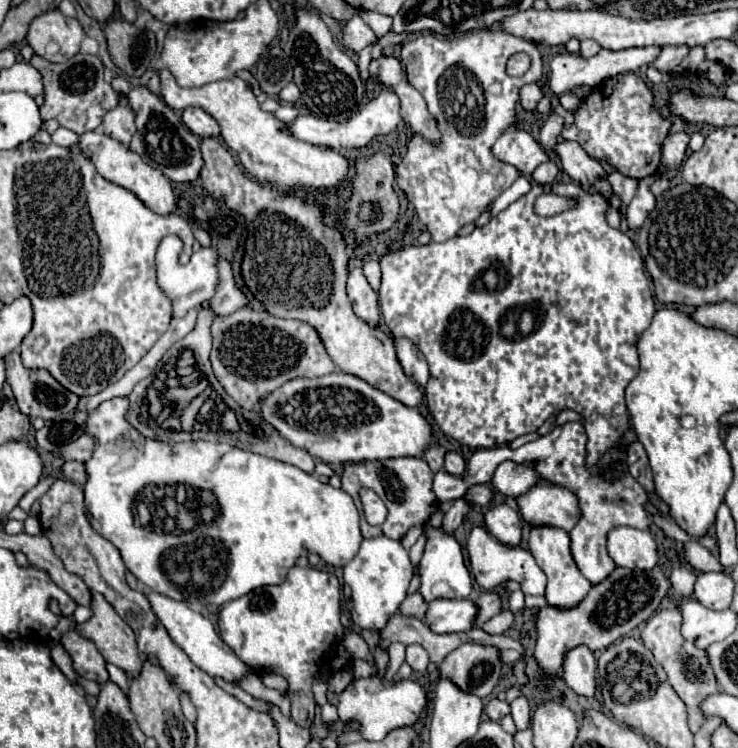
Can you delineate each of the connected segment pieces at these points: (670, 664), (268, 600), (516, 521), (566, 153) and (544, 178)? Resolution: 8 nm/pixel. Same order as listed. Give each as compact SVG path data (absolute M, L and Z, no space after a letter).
M663 608L653 618L647 620L647 626L641 632L641 640L647 644L647 648L651 648L655 660L663 664L669 676L669 684L675 688L675 692L687 706L689 728L697 732L709 720L701 710L701 702L709 698L711 694L721 694L721 690L717 686L717 678L713 674L713 666L709 662L707 650L685 642L685 638L681 636L681 622L683 622L683 616L679 608Z
M293 566L287 580L279 586L257 588L237 600L231 600L219 612L219 630L223 642L253 670L275 672L289 680L287 696L291 700L291 718L295 724L309 728L315 714L315 700L311 692L311 680L319 672L325 656L343 640L343 626L339 620L341 612L341 584L333 572L317 568Z
M497 504L485 514L485 528L503 544L507 546L519 546L521 544L521 532L523 532L523 520L517 510L513 510L507 504Z
M557 142L555 154L561 160L563 172L567 172L575 182L579 182L583 186L593 186L599 192L603 192L603 196L611 198L611 194L613 194L611 186L605 180L597 182L599 176L605 176L605 170L577 142Z
M551 160L551 162L547 162L547 164L541 164L535 172L533 172L533 180L537 182L537 184L553 184L555 180L557 180L557 176L559 176L559 166Z

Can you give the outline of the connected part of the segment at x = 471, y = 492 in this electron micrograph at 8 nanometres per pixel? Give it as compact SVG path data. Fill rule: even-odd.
M477 484L477 486L471 486L469 490L467 490L467 500L471 502L471 504L479 504L479 506L487 506L489 502L493 502L493 488L489 486L489 484Z

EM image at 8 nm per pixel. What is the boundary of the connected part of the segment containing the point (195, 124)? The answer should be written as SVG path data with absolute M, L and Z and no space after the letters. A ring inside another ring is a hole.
M187 108L183 112L183 122L193 134L201 138L209 138L209 136L217 138L221 134L221 126L201 108Z

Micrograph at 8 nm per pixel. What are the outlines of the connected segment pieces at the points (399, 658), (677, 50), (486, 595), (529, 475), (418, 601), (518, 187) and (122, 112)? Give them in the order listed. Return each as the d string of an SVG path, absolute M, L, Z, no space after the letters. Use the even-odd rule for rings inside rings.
M394 642L389 645L387 652L389 655L389 666L385 673L385 678L390 681L392 680L392 675L394 676L397 673L405 661L406 646L400 642Z
M686 45L663 47L659 58L653 62L653 66L657 70L661 70L661 72L669 72L671 68L675 68L675 66L681 64L681 60L687 56L689 50L689 47Z
M483 592L477 604L479 604L479 620L475 622L475 626L481 626L491 616L499 614L499 610L503 608L503 596L499 592Z
M505 460L495 470L491 486L497 492L505 494L505 496L519 498L519 496L527 494L539 480L541 480L541 476L533 468L517 464L517 462L511 462L511 460Z
M419 592L407 596L403 602L401 602L401 608L399 612L403 616L413 616L417 620L423 620L425 614L427 614L427 602L423 600L423 596L419 596Z
M519 176L519 180L515 180L515 184L511 184L511 188L507 188L495 202L493 202L493 216L497 212L501 212L503 208L507 208L511 202L519 200L521 196L525 196L531 190L531 182L525 176Z
M119 104L111 112L107 112L103 118L103 124L101 124L101 132L109 134L111 138L115 138L123 144L129 144L133 134L137 132L133 108L127 104Z

